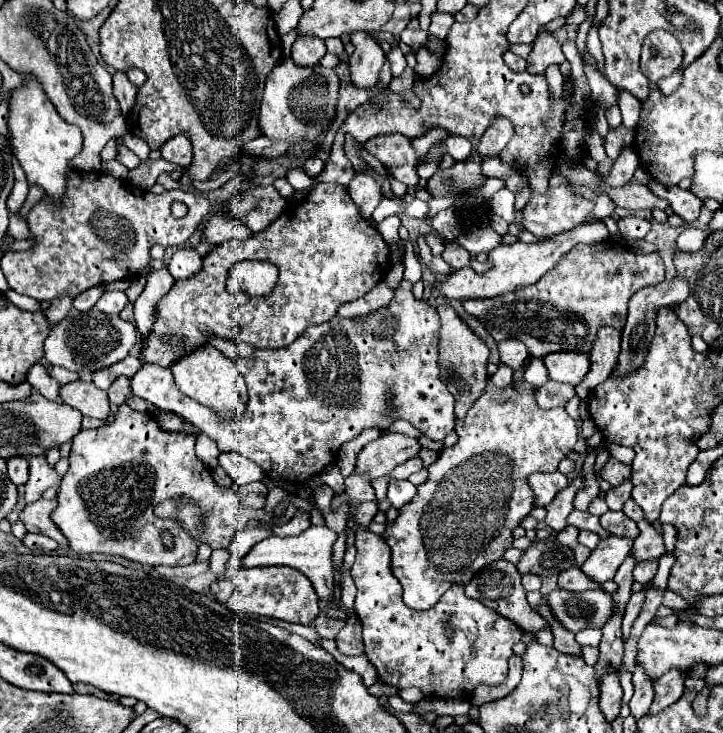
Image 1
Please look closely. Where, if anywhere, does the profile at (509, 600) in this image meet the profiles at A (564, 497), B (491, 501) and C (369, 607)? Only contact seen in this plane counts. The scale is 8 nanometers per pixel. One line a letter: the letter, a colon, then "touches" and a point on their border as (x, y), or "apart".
A: apart
B: touches (482, 569)
C: touches (493, 609)

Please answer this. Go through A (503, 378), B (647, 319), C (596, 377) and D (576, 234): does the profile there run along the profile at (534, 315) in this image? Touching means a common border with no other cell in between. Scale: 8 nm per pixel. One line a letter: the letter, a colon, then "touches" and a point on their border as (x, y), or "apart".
A: apart
B: touches (633, 295)
C: touches (598, 330)
D: touches (542, 276)

